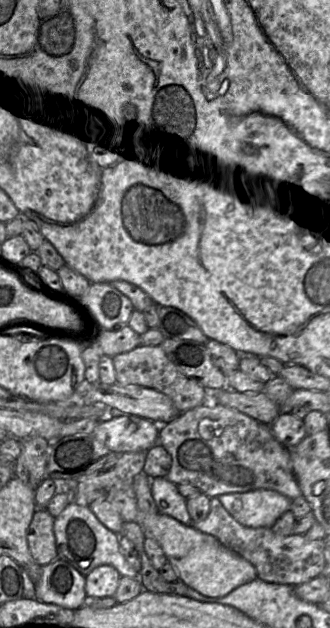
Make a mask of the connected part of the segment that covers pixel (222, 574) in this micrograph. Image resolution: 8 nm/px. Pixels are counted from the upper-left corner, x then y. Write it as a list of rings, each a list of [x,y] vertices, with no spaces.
[[[139,511],[137,522],[143,528],[145,538],[153,537],[159,543],[179,580],[204,596],[225,597],[237,587],[257,578],[256,569],[249,561],[210,534],[161,513],[142,514]]]

